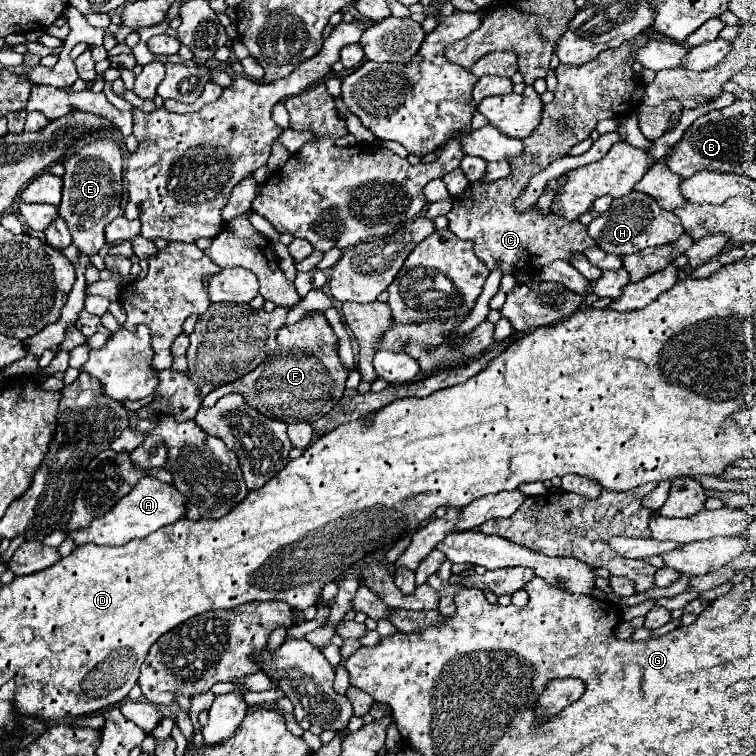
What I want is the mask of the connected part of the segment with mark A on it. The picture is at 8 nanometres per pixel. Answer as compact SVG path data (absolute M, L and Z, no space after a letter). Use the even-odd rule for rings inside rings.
M144 476L132 488L132 492L128 492L122 500L118 500L114 504L114 508L110 508L110 512L106 512L106 516L94 518L90 522L90 526L86 526L86 528L70 530L68 538L74 540L74 544L86 544L86 542L106 544L106 546L126 544L134 538L144 538L148 534L152 534L154 530L180 520L184 516L184 504L186 504L186 498L172 484L164 484L160 480Z

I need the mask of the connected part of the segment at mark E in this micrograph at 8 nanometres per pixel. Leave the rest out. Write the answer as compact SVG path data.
M100 132L94 142L80 148L76 154L66 156L62 160L64 166L64 188L62 188L62 202L58 206L58 214L68 224L72 234L72 242L84 256L94 256L106 244L104 228L106 224L120 214L120 200L122 200L122 168L124 168L124 154L118 140L112 138L110 132Z

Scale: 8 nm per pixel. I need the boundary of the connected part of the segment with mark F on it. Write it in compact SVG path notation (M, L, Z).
M310 312L306 316L310 318L302 318L300 322L278 330L278 348L274 356L266 358L254 372L206 394L202 404L212 406L228 392L242 392L250 406L258 408L264 416L272 416L286 424L312 424L316 418L328 414L344 394L348 372L334 350L336 334L326 316L322 312Z

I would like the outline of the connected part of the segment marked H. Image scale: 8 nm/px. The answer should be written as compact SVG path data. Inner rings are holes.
M634 190L634 192L630 192L630 196L612 200L610 208L590 222L588 234L598 242L598 246L606 254L626 256L626 254L640 252L648 246L670 244L670 242L678 240L684 232L682 232L682 224L680 224L678 216L674 216L674 212L658 208L658 204L654 204L654 200L650 200L650 196Z

